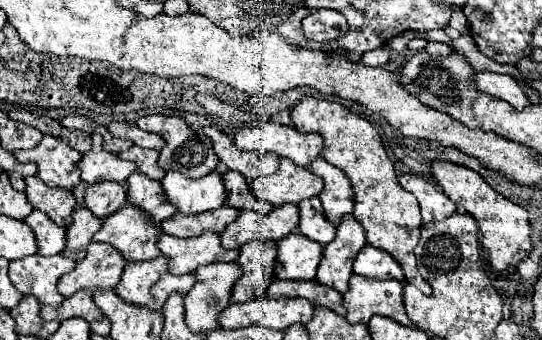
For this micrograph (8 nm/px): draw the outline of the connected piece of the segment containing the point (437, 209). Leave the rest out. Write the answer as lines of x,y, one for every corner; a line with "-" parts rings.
403,174
399,176
399,184
409,190
421,206
423,222
439,222
449,218
455,212
455,204
437,188
437,184
417,176
417,174

